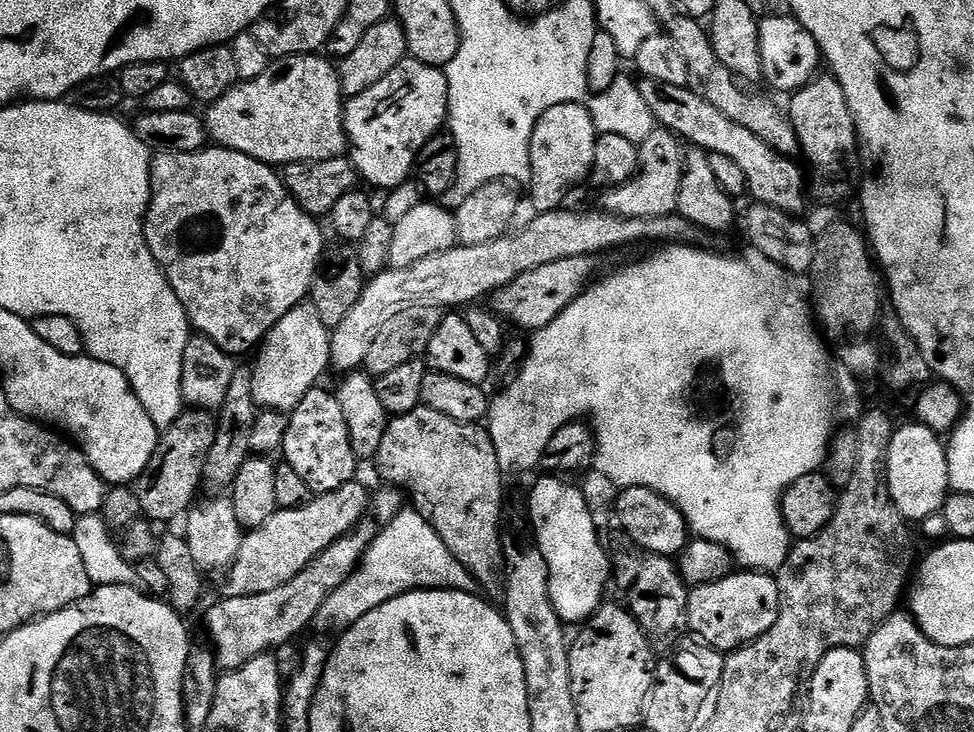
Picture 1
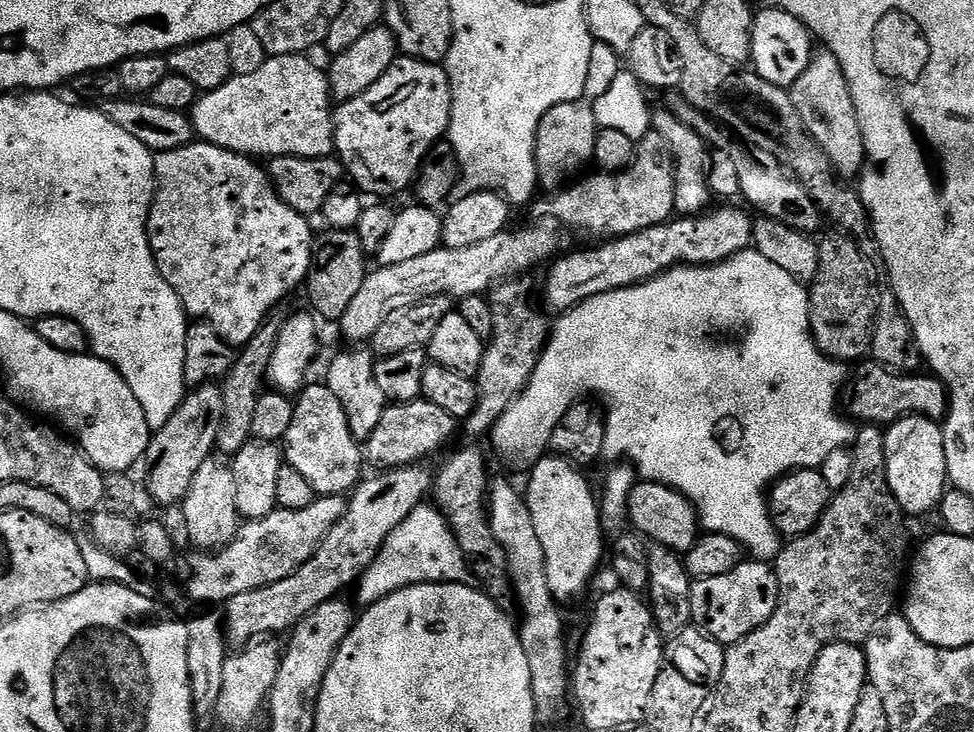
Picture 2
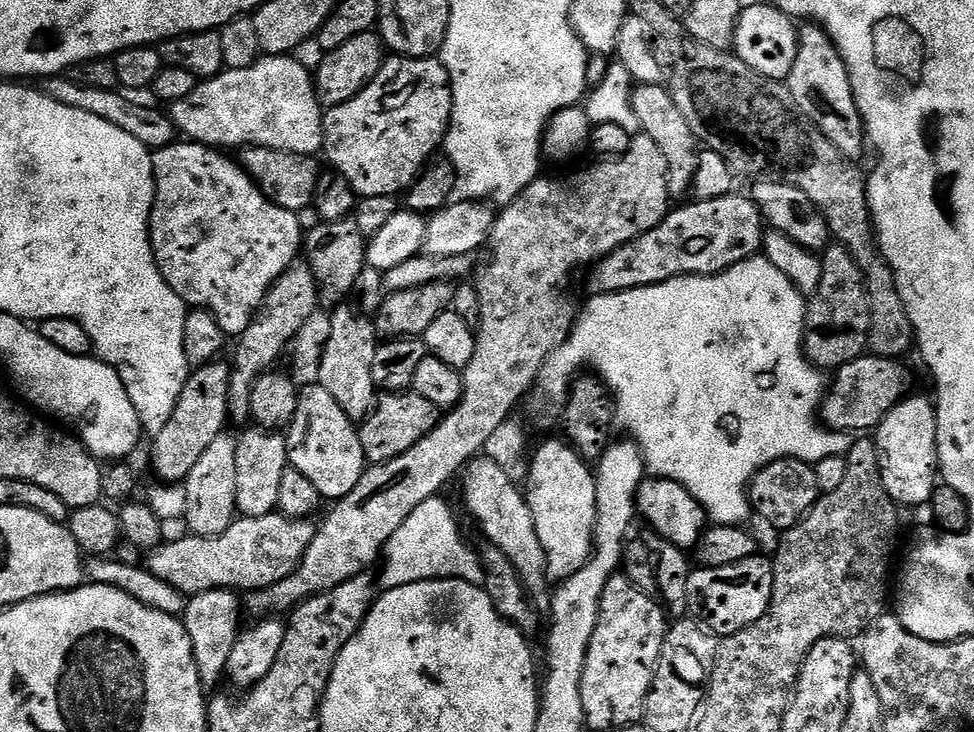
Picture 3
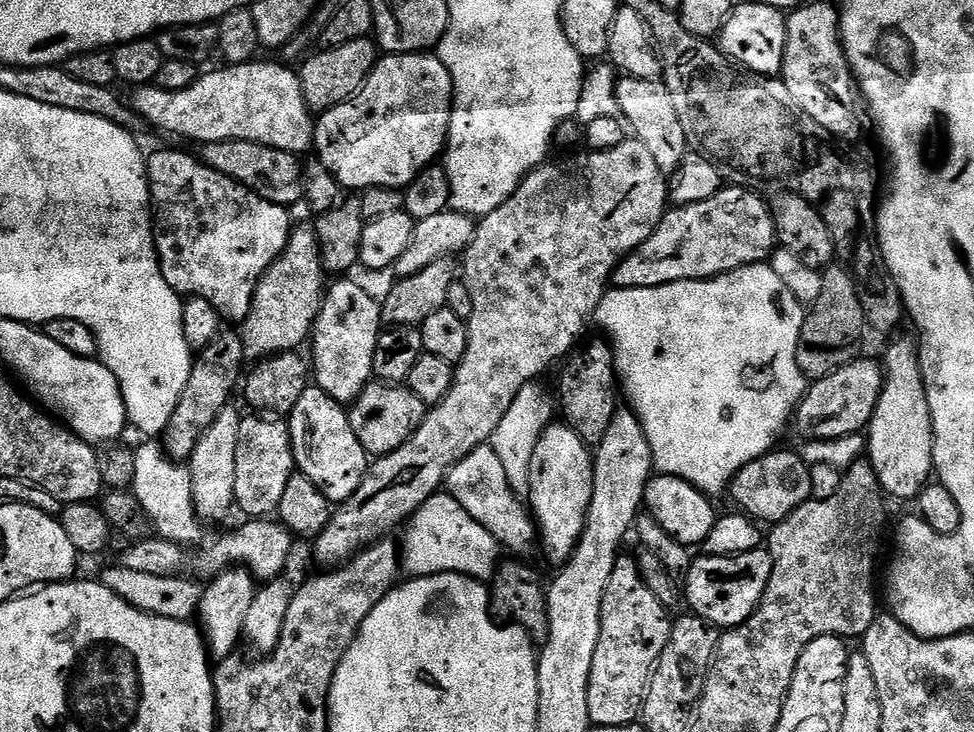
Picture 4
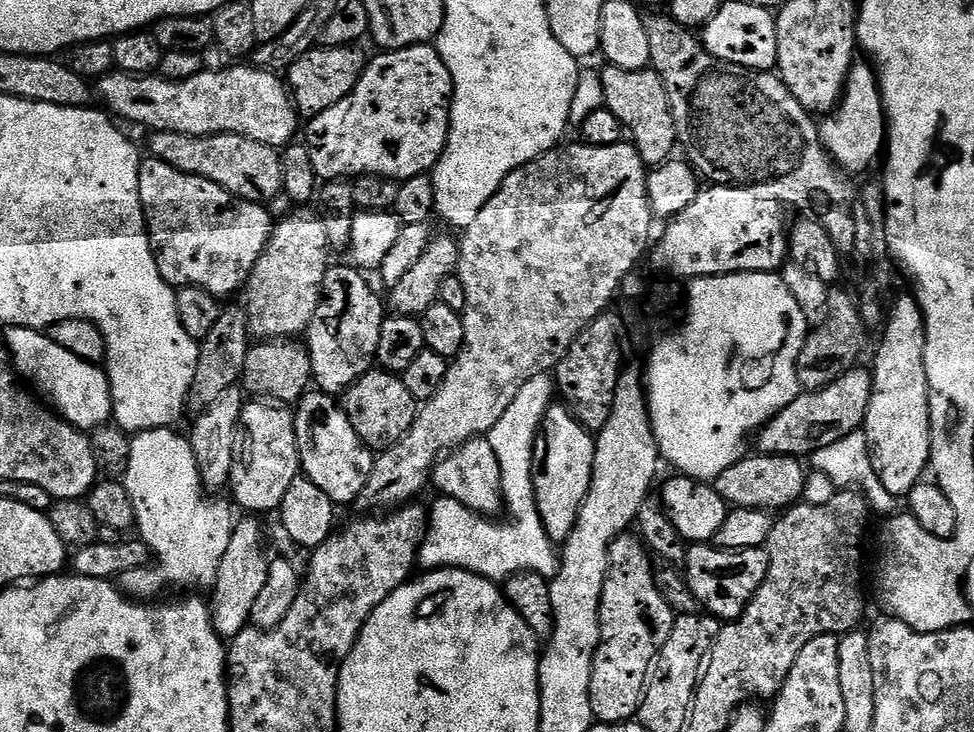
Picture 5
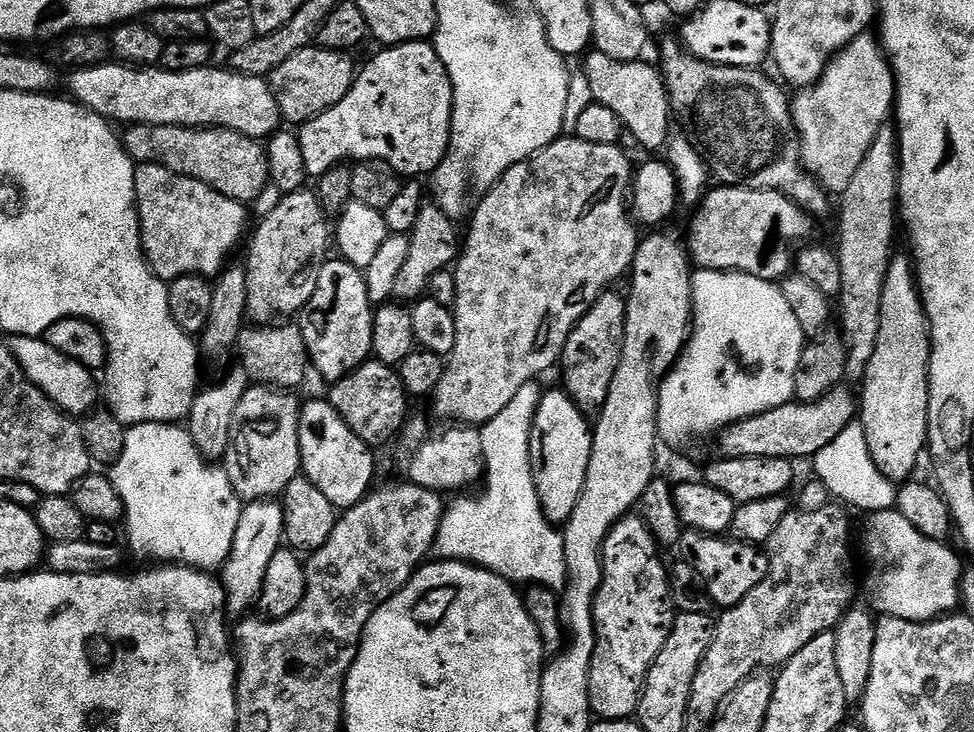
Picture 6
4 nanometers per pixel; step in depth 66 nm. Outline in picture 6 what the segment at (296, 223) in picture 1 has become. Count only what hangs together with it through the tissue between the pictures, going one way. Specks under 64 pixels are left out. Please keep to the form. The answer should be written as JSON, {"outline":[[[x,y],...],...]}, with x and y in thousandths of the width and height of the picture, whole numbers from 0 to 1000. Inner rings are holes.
{"outline":[[[146,224],[140,231],[140,286],[144,294],[144,329],[148,351],[152,354],[156,373],[169,385],[188,377],[225,377],[235,359],[234,348],[245,336],[246,327],[248,333],[256,316],[257,290],[252,280],[240,270],[232,270],[232,265],[224,265],[224,260],[211,254],[211,249],[184,240],[161,224]]]}

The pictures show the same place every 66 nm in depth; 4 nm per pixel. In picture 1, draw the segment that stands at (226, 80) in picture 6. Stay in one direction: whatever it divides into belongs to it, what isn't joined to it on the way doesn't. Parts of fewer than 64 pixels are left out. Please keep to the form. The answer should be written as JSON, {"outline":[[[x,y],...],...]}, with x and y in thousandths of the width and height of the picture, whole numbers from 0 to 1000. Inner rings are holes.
{"outline":[[[294,77],[276,86],[275,94],[265,107],[243,113],[242,119],[228,128],[228,134],[221,137],[213,149],[215,187],[227,202],[247,208],[280,227],[352,214],[359,198],[353,180],[354,138],[349,123],[349,100],[340,81],[330,77]]]}

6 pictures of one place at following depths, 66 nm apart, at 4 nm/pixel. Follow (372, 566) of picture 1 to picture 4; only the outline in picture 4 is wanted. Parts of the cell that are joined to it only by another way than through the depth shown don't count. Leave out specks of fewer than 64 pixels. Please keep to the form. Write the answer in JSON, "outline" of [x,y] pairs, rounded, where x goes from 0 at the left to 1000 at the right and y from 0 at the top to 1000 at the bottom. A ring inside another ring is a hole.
{"outline":[[[459,671],[443,678],[418,712],[419,728],[413,738],[413,776],[420,788],[446,784],[474,784],[494,795],[504,794],[514,769],[515,750],[507,730],[499,724]]]}

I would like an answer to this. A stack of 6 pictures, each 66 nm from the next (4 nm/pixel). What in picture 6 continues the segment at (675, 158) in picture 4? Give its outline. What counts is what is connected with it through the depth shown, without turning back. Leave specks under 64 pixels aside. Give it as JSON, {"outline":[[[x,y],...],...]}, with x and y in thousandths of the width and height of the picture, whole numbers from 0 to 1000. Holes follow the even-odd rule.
{"outline":[[[608,68],[599,78],[598,102],[606,112],[609,138],[634,156],[641,168],[641,179],[650,186],[665,210],[674,208],[687,195],[686,173],[692,169],[692,149],[686,139],[686,124],[682,116],[682,105],[672,86],[661,87],[660,81],[647,85],[634,85],[622,79],[622,74]]]}

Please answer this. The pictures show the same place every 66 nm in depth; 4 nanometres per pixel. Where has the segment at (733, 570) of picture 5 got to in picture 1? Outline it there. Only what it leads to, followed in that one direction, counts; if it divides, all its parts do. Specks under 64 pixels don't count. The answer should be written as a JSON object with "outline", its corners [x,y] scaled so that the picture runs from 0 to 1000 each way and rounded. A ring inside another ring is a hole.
{"outline":[[[756,779],[748,787],[728,798],[711,802],[706,810],[706,857],[711,870],[718,872],[736,891],[748,892],[757,885],[773,880],[779,869],[786,866],[795,850],[799,850],[801,832],[801,794],[796,786],[779,779]]]}

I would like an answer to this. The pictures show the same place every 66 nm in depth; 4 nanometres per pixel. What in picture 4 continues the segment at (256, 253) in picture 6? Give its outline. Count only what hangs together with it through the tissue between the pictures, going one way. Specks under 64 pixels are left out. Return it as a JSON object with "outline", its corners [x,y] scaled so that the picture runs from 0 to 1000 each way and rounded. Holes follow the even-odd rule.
{"outline":[[[305,310],[296,327],[294,342],[263,387],[257,429],[245,444],[252,493],[274,492],[289,481],[304,481],[307,470],[315,471],[333,415],[334,398],[335,370],[329,354],[328,328],[319,310]]]}

